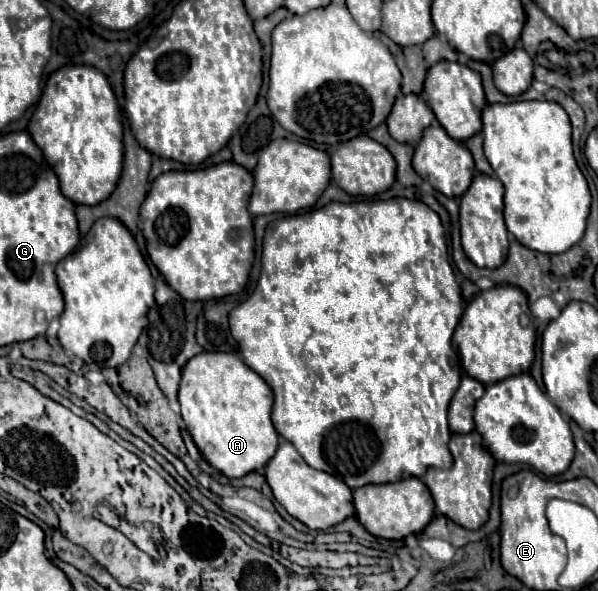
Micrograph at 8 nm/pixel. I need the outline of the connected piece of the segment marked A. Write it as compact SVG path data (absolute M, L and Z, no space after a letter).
M199 353L181 373L181 417L201 455L227 477L263 469L275 455L279 435L271 423L273 391L235 353Z

